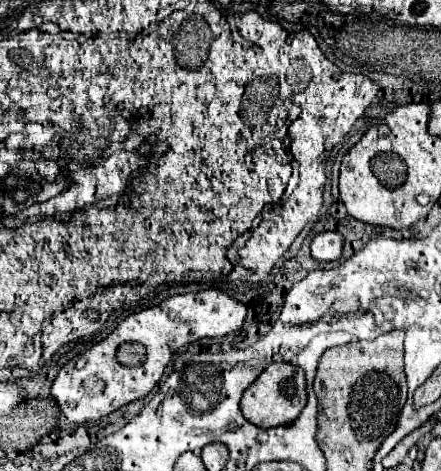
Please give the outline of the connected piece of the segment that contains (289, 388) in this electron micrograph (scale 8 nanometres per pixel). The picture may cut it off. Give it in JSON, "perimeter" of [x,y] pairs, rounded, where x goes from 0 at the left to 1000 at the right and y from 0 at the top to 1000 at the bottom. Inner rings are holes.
{"perimeter":[[[612,771],[585,805],[553,830],[544,868],[553,890],[562,890],[571,902],[585,902],[594,911],[630,907],[630,902],[653,902],[662,898],[680,873],[694,860],[694,805],[689,788],[676,779],[662,779],[658,771]]]}

